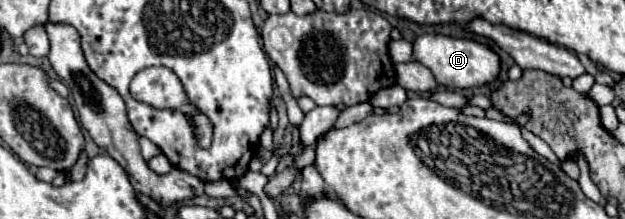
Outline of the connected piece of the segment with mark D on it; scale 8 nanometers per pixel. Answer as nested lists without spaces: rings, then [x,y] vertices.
[[[420,35],[414,41],[414,59],[426,65],[436,81],[448,89],[476,89],[486,83],[496,81],[500,73],[500,57],[488,45],[482,45],[474,39],[456,39],[448,35]]]

